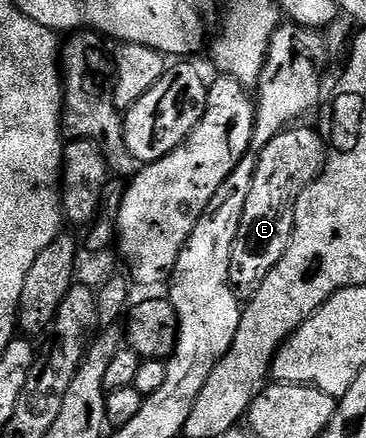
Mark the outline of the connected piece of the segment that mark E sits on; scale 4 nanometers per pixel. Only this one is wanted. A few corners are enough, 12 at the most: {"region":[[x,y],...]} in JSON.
{"region":[[292,126],[259,151],[230,266],[244,302],[292,244],[325,137]]}

